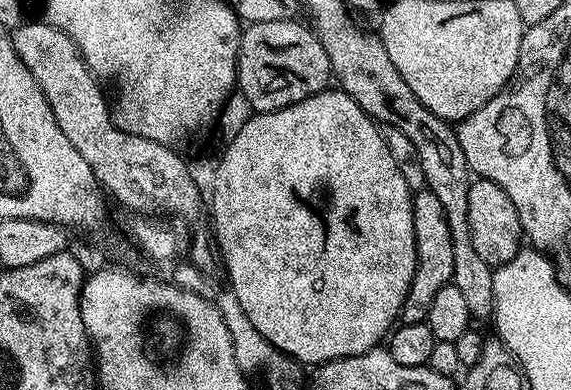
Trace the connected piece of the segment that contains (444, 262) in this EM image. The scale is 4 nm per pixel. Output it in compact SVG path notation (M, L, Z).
M430 190L413 192L412 225L416 237L416 269L412 277L412 285L408 289L408 297L404 297L402 323L424 323L428 309L432 309L432 301L436 292L444 289L452 281L452 229L448 227L448 217L444 215L444 205L440 205L436 193Z

